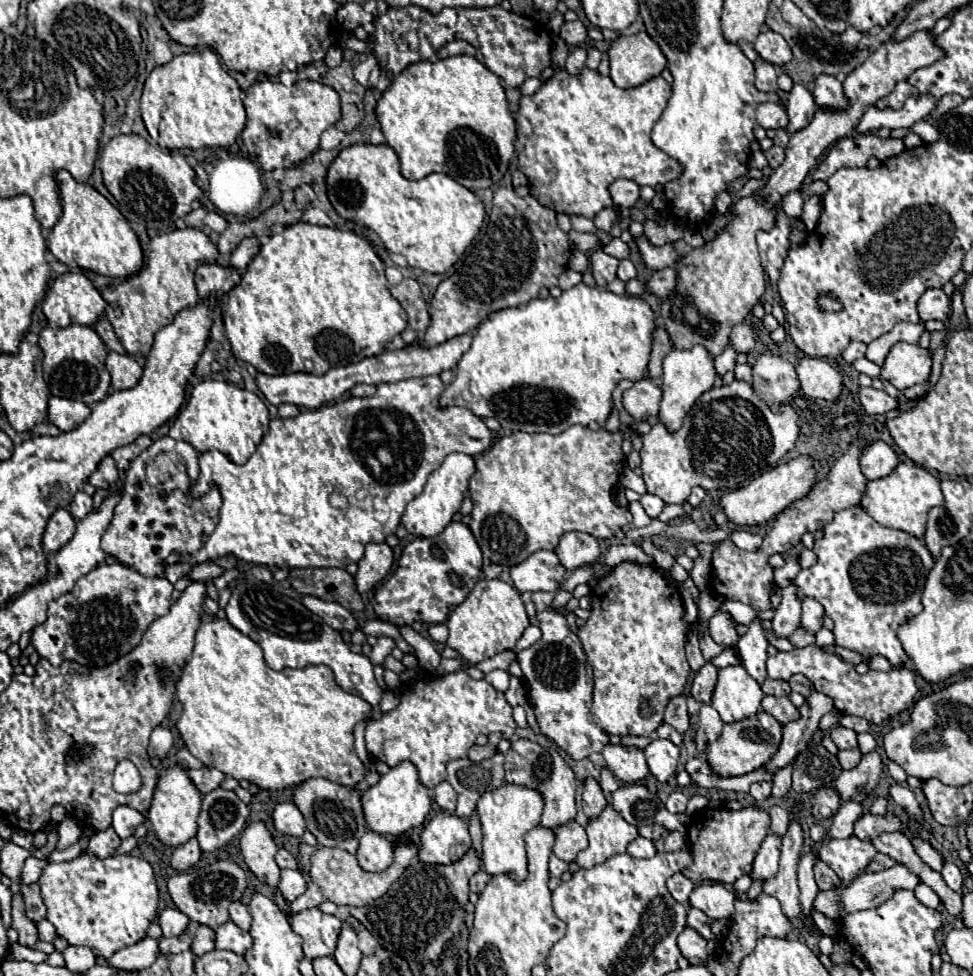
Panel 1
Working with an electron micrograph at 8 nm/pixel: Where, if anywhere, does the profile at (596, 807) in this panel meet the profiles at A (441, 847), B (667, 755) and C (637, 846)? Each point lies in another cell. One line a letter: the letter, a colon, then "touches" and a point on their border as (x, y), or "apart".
A: apart
B: apart
C: apart

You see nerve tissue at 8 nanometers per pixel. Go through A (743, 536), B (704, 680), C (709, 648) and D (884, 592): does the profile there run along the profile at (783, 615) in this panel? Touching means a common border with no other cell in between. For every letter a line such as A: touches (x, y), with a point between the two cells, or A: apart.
A: apart
B: apart
C: apart
D: touches (796, 592)

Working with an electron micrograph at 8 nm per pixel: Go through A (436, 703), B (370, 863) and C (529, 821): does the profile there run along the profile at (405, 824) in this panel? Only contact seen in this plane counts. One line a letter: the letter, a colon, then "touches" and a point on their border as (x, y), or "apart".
A: touches (416, 771)
B: touches (379, 834)
C: apart

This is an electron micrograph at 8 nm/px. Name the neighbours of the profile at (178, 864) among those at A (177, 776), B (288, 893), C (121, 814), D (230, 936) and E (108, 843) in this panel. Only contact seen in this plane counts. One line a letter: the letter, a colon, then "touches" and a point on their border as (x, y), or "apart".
A: touches (184, 843)
B: apart
C: apart
D: apart
E: apart

